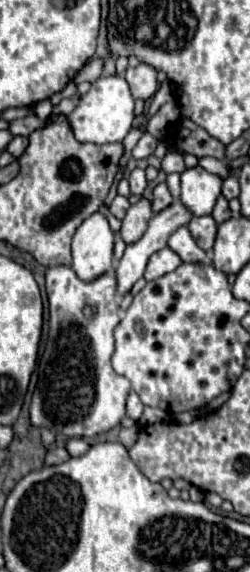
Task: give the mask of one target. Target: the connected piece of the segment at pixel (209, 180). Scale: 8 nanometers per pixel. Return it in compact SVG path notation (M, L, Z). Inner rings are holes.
M200 166L188 168L180 176L182 182L182 204L194 214L194 216L204 216L210 214L216 198L220 196L220 176L206 172Z

